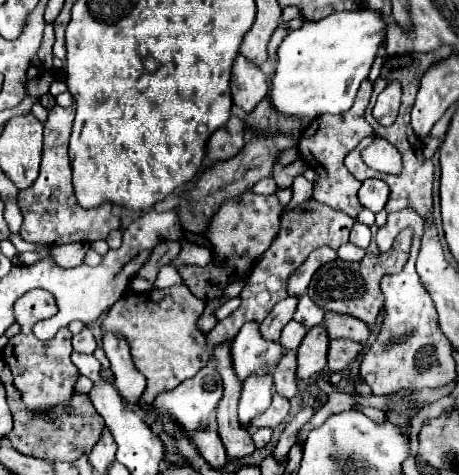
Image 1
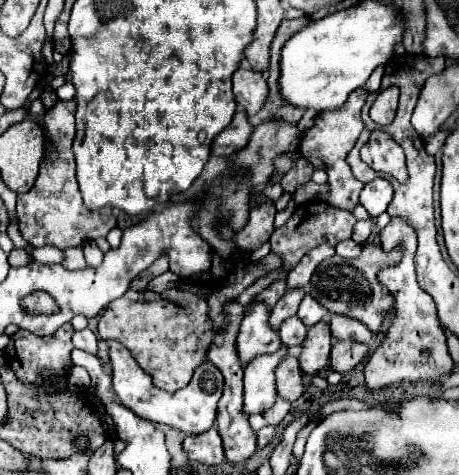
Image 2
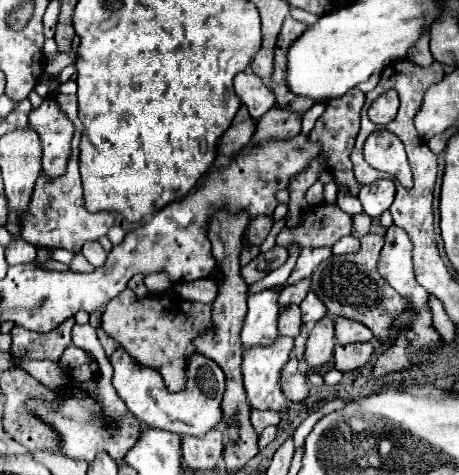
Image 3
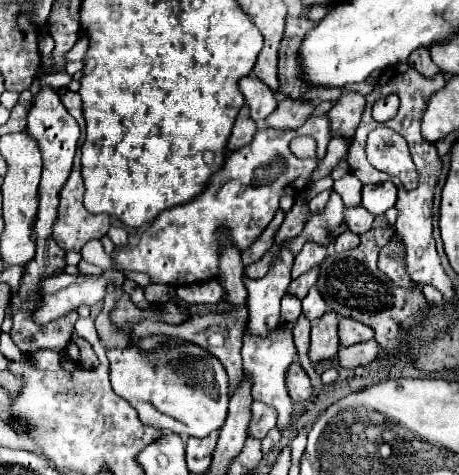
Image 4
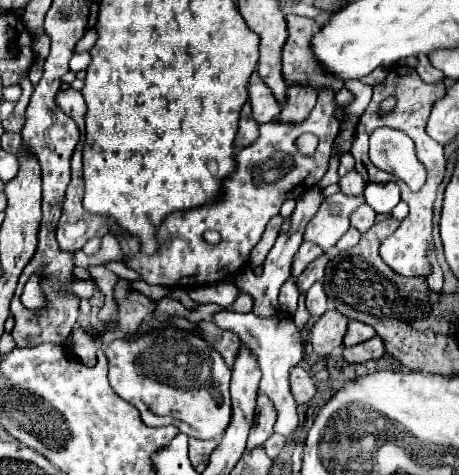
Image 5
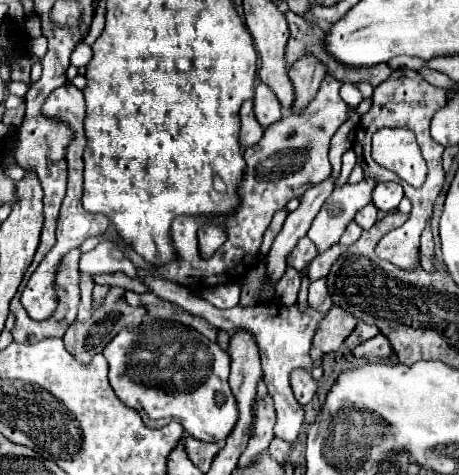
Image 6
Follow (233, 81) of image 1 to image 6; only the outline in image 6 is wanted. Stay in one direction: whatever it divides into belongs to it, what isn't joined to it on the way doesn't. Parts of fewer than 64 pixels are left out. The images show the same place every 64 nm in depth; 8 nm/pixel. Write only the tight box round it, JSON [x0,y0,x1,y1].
[254,84,282,128]

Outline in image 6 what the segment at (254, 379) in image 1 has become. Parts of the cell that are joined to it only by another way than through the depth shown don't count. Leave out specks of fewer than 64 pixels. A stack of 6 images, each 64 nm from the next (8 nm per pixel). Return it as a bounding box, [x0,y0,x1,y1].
[144,278,324,440]

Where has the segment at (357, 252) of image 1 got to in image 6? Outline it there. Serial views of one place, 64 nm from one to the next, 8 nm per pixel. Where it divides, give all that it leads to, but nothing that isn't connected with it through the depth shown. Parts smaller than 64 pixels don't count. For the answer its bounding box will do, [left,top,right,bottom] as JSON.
[338,222,362,248]

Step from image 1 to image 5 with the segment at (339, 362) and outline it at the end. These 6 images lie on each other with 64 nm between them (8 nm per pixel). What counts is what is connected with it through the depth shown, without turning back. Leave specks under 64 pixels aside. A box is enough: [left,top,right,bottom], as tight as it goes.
[342,336,384,364]

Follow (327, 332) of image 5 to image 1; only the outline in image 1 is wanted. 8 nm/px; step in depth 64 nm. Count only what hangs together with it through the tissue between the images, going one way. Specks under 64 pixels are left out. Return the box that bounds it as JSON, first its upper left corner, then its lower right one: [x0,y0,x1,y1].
[298,324,328,380]

